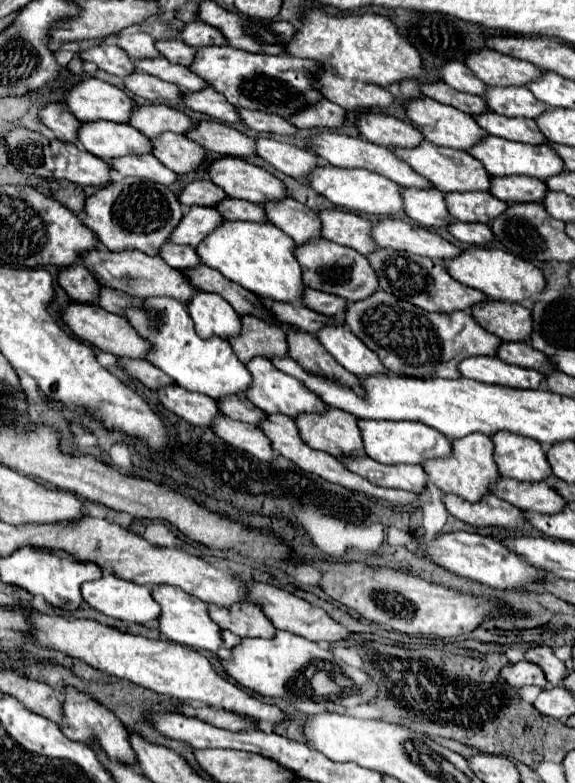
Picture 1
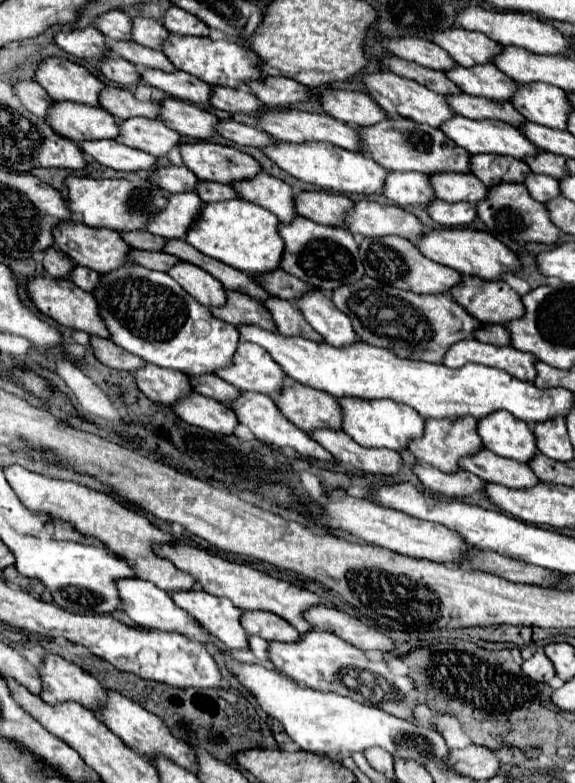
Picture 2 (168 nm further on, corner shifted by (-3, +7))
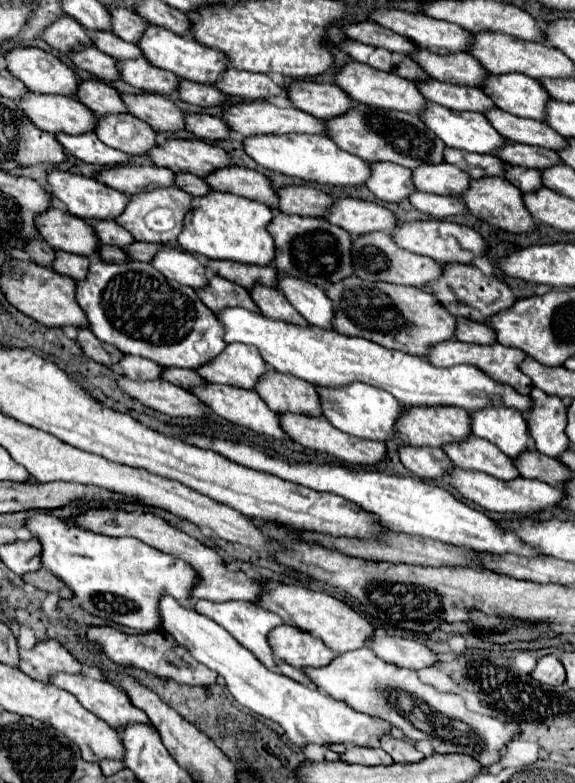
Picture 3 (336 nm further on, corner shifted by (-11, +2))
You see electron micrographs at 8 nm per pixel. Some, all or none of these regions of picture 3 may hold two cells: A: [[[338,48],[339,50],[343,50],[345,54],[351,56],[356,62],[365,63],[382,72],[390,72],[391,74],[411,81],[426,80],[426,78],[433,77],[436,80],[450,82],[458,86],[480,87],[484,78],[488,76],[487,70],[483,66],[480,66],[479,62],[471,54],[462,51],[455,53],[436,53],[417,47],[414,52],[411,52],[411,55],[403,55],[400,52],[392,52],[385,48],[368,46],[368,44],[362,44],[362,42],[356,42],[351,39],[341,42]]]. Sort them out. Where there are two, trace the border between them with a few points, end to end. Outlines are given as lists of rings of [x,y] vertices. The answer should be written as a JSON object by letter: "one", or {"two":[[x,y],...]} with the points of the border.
{"A":{"two":[[410,55],[419,66],[430,76]]}}

